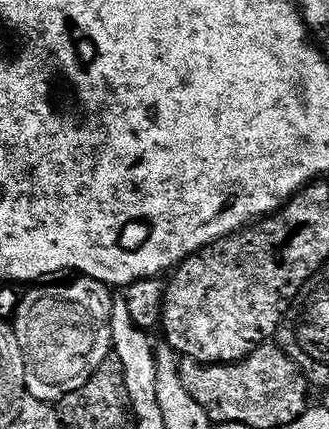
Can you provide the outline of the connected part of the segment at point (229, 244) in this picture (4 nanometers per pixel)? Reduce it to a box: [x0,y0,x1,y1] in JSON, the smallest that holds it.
[160,230,288,364]

